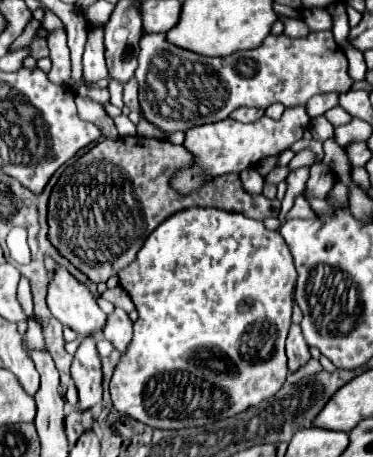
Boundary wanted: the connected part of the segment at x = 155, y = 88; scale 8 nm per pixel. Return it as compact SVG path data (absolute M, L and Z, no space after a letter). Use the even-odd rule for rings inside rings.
M332 31L310 33L302 39L268 35L260 47L236 51L228 57L202 57L168 43L164 33L144 33L134 77L138 79L138 99L144 117L168 133L228 119L234 109L232 119L252 123L264 115L260 109L272 103L298 107L318 93L346 93L354 85L348 75L348 59L336 45Z

